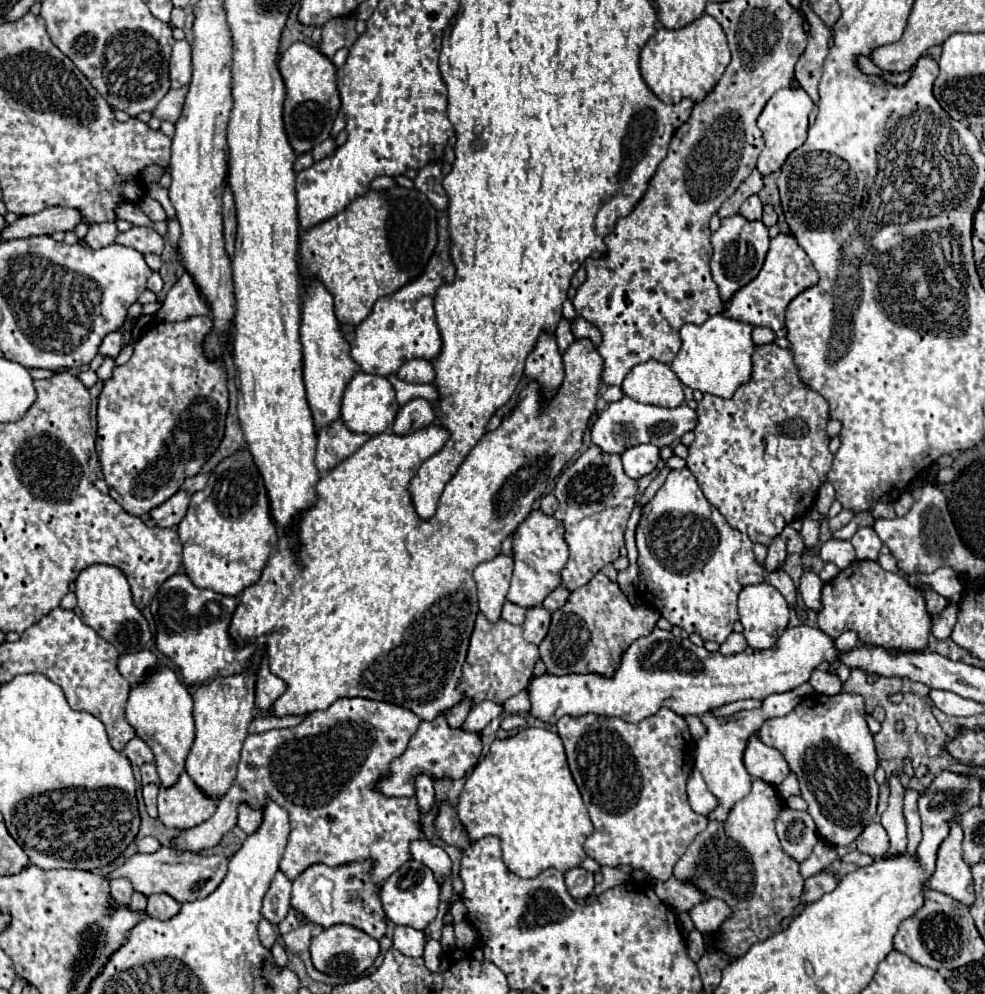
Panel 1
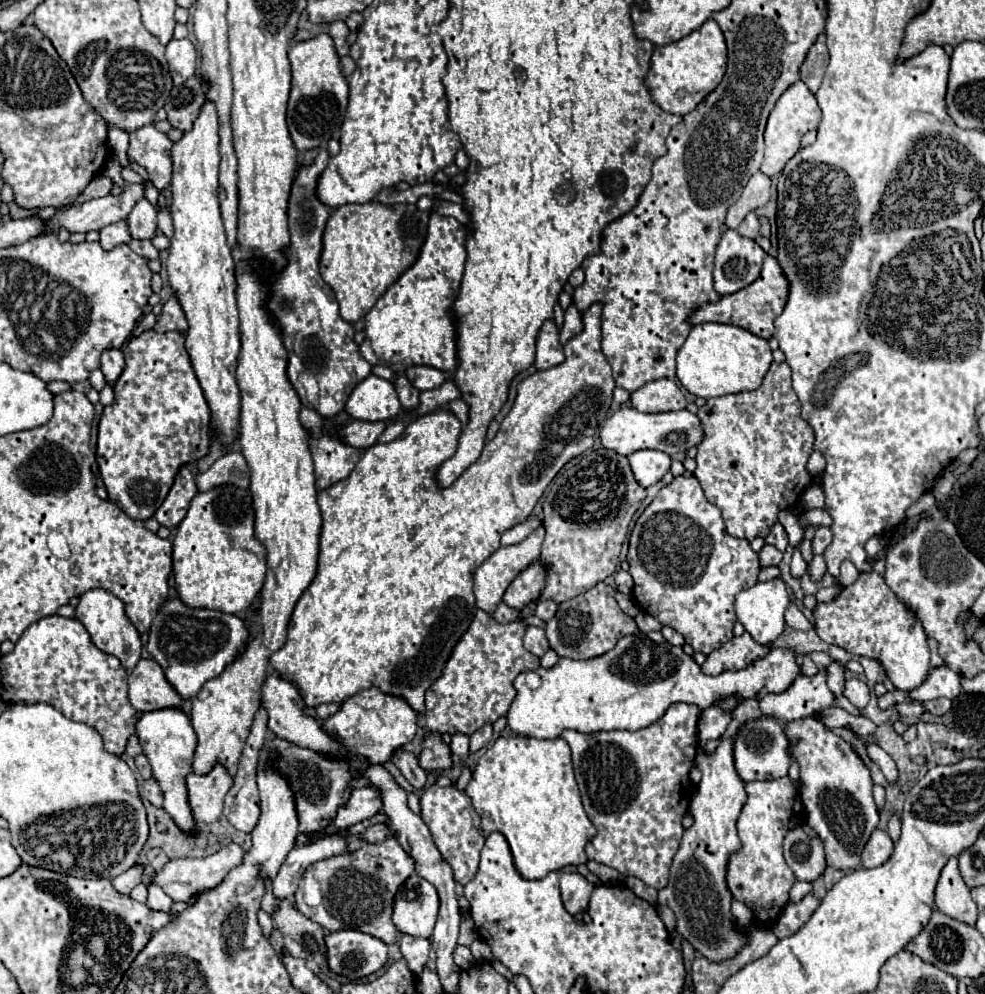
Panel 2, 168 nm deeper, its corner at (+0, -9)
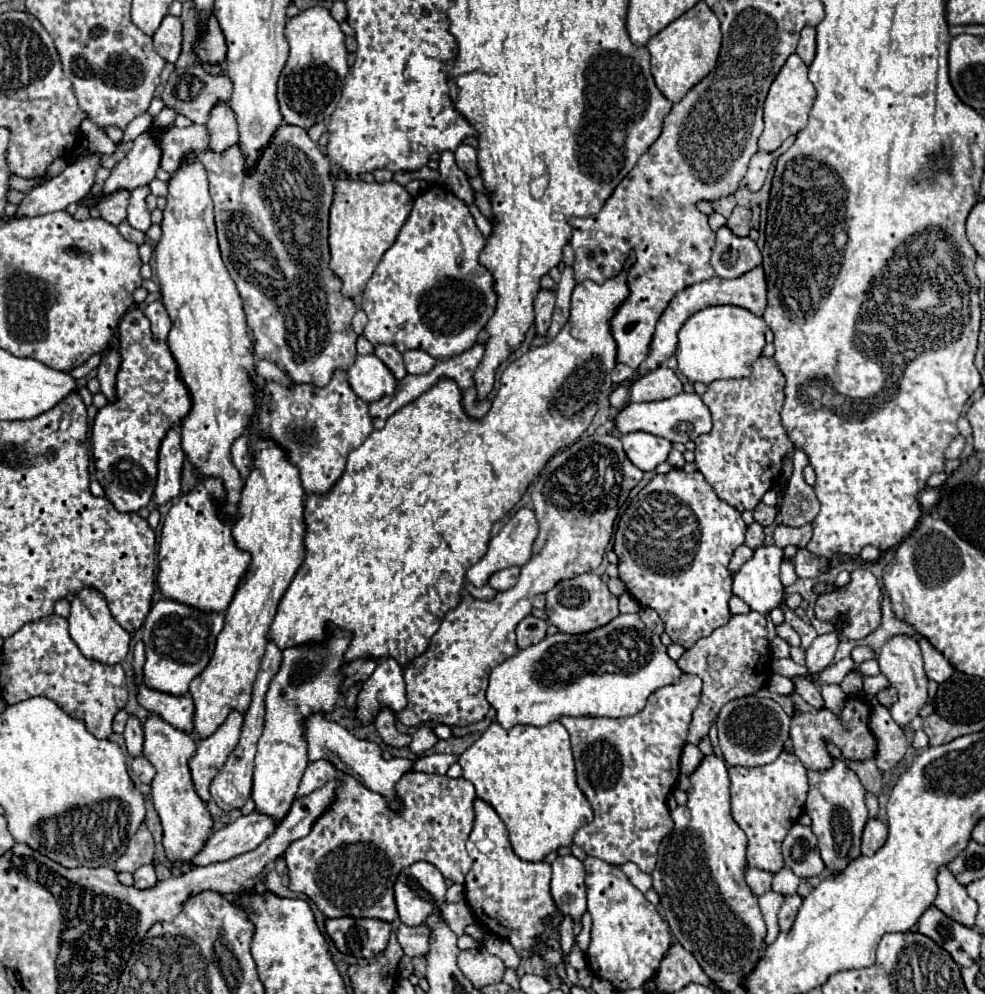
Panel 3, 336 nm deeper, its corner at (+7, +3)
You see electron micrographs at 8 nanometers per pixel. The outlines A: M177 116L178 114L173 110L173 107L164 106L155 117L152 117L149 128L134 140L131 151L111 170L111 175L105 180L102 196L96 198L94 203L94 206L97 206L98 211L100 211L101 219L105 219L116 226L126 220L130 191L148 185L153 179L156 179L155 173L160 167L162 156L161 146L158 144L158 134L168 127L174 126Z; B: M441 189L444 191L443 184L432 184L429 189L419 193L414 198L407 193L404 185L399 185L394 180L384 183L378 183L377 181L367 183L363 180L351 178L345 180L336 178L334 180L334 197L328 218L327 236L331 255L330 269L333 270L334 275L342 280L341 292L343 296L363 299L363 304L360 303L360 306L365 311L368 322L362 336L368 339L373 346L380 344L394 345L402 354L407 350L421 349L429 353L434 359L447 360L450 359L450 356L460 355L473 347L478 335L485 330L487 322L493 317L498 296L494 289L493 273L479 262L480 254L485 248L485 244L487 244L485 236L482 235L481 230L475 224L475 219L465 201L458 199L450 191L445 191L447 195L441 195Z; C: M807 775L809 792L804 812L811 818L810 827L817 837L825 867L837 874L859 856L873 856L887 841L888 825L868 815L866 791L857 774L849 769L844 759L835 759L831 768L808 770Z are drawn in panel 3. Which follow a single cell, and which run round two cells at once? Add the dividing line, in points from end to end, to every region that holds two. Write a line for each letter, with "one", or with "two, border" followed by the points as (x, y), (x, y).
A: two, border (129, 192), (125, 189), (117, 189), (112, 193), (102, 195)
B: two, border (414, 198), (404, 223), (400, 227), (394, 241), (380, 256), (360, 297)
C: two, border (869, 817), (861, 834), (859, 850), (862, 855)

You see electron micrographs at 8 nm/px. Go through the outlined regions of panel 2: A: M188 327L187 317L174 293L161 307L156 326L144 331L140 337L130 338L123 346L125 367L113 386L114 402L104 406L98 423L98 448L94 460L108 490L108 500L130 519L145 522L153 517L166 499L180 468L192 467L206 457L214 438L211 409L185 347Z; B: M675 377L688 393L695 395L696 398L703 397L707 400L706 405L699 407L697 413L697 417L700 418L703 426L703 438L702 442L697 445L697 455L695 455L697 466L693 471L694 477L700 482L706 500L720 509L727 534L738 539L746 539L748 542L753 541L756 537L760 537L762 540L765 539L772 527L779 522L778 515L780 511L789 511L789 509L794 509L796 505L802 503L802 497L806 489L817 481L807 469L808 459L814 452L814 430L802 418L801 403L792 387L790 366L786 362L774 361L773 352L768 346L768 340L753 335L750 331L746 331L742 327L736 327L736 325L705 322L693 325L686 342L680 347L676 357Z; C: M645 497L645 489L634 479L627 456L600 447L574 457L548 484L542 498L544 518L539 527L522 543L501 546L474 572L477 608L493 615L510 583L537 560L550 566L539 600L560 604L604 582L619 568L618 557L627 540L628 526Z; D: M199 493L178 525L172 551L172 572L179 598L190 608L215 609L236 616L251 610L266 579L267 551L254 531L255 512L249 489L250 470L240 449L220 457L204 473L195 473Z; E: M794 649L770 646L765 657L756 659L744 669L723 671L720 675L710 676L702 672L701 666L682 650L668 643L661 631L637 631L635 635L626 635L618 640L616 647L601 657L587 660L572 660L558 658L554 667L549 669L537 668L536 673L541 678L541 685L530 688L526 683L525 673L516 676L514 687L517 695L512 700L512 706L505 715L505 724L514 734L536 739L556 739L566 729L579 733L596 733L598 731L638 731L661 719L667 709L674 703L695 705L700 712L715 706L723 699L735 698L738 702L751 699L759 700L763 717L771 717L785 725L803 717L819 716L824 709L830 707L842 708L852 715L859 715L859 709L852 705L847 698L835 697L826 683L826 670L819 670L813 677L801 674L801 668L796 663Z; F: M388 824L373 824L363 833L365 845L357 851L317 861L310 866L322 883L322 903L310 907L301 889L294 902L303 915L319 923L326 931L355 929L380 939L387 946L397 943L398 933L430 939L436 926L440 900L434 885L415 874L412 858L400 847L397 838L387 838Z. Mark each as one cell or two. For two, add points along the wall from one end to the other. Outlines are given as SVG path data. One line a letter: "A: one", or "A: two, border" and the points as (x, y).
A: two, border (153, 330), (158, 332), (172, 330), (186, 332)
B: two, border (774, 361), (767, 368), (762, 382), (753, 390), (706, 399)
C: two, border (541, 521), (544, 528), (544, 538), (540, 548), (539, 559)
D: two, border (248, 488), (224, 483), (213, 486), (205, 492), (199, 492)
E: two, border (801, 674), (784, 690), (765, 694), (759, 700)
F: two, border (414, 874), (412, 873), (395, 890), (393, 897), (390, 918), (398, 932)

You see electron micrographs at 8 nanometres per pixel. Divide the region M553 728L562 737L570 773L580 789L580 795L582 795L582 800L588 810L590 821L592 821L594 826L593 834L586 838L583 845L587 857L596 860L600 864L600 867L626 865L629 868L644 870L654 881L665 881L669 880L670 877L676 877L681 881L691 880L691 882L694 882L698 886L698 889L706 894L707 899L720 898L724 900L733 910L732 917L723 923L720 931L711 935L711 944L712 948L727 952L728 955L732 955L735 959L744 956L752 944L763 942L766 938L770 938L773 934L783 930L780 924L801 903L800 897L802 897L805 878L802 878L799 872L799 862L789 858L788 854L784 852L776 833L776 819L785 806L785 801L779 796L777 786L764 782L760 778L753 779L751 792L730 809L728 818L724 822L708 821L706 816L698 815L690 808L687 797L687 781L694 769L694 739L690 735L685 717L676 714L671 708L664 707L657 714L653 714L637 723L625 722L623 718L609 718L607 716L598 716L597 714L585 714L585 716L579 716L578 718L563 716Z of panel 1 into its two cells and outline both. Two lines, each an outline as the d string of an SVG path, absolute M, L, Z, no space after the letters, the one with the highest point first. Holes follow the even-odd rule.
M664 707L657 714L653 714L637 723L625 722L623 718L609 718L607 716L598 716L597 714L585 714L585 716L579 716L578 718L563 716L553 728L562 737L570 773L580 789L580 795L582 795L582 800L588 810L590 821L592 821L594 826L593 834L586 838L583 845L587 857L596 860L600 864L600 867L626 865L629 868L644 870L654 881L665 881L673 877L674 866L680 860L680 857L684 855L685 850L688 849L688 846L694 841L694 838L705 830L709 822L706 816L698 815L690 808L687 797L687 781L694 769L694 739L690 735L689 726L686 723L685 717L676 714L671 708Z
M760 778L753 779L751 792L730 809L728 818L721 823L709 821L705 830L694 838L673 868L673 877L681 881L691 880L706 894L707 899L720 898L732 908L732 917L723 923L720 931L711 935L711 944L712 948L727 952L735 959L744 956L752 944L763 942L782 931L780 924L784 918L790 916L801 903L805 878L799 872L799 862L789 858L782 849L775 829L776 819L784 806L785 801L779 796L777 786Z

